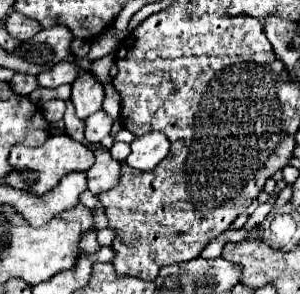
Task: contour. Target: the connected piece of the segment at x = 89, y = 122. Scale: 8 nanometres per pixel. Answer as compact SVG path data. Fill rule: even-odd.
M97 111L91 117L85 119L85 141L87 143L99 143L103 137L111 133L113 119L105 111Z

